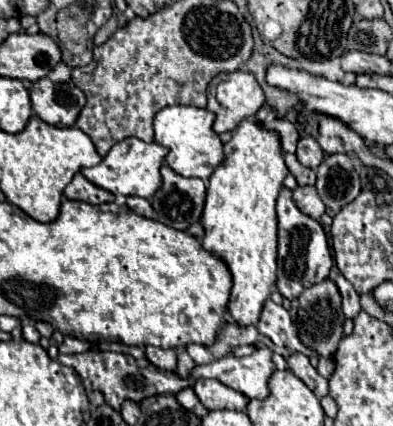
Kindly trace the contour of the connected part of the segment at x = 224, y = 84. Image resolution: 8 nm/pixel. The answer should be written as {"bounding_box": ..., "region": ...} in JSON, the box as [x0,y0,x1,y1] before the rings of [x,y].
{"bounding_box":[208,72,264,134],"region":[[[220,72],[210,82],[218,104],[208,104],[208,110],[216,114],[214,132],[222,134],[234,130],[244,118],[254,116],[264,104],[264,92],[252,72]]]}

